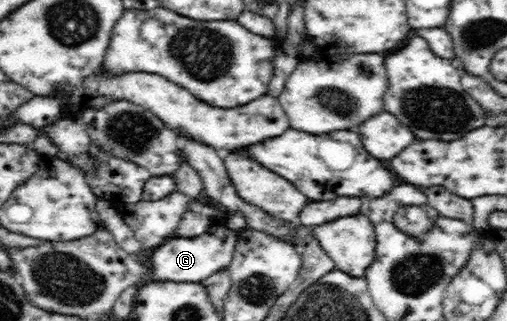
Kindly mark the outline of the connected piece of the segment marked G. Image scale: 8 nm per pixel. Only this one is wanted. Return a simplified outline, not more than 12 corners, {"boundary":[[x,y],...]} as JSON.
{"boundary":[[222,227],[156,248],[158,281],[203,282],[228,269],[238,233]]}

